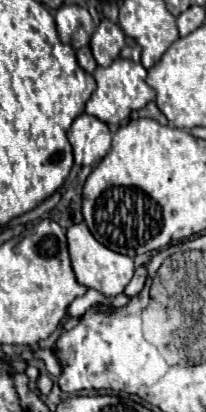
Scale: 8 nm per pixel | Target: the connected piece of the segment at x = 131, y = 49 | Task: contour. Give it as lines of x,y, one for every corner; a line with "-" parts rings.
126,38
126,46
122,48
120,56
122,56
122,58
128,58
128,60
132,60
133,62
140,63
141,51
141,47
136,44
132,38

